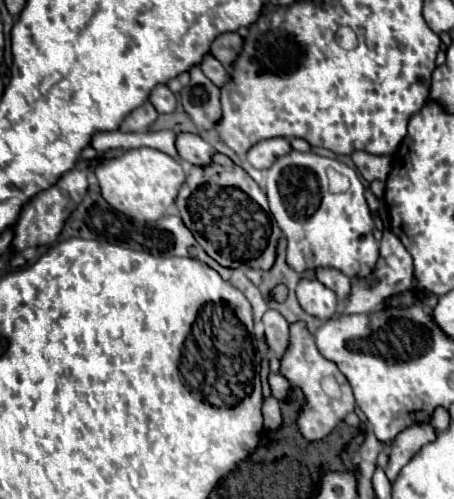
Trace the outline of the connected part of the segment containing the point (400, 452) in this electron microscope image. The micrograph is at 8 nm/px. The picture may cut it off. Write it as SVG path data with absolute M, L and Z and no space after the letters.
M411 425L409 429L403 429L391 443L391 453L389 453L389 463L385 467L385 475L389 481L395 481L399 475L401 467L409 463L409 459L427 443L435 439L435 431L431 425Z

